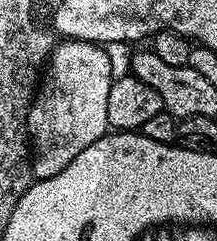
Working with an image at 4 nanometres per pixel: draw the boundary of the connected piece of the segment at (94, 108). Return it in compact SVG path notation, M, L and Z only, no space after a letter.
M65 39L52 48L28 110L28 138L33 180L62 173L82 149L109 134L106 101L114 78L112 59L100 43Z

